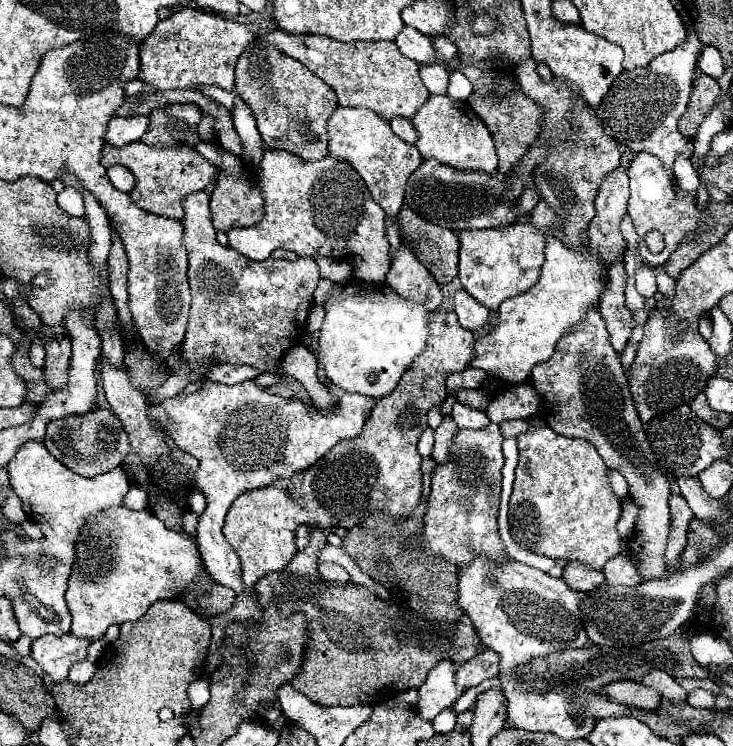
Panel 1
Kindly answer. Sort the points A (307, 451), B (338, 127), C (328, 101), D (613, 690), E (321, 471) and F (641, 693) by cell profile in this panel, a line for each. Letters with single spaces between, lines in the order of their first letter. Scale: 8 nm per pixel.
A
B
C
D F
E

